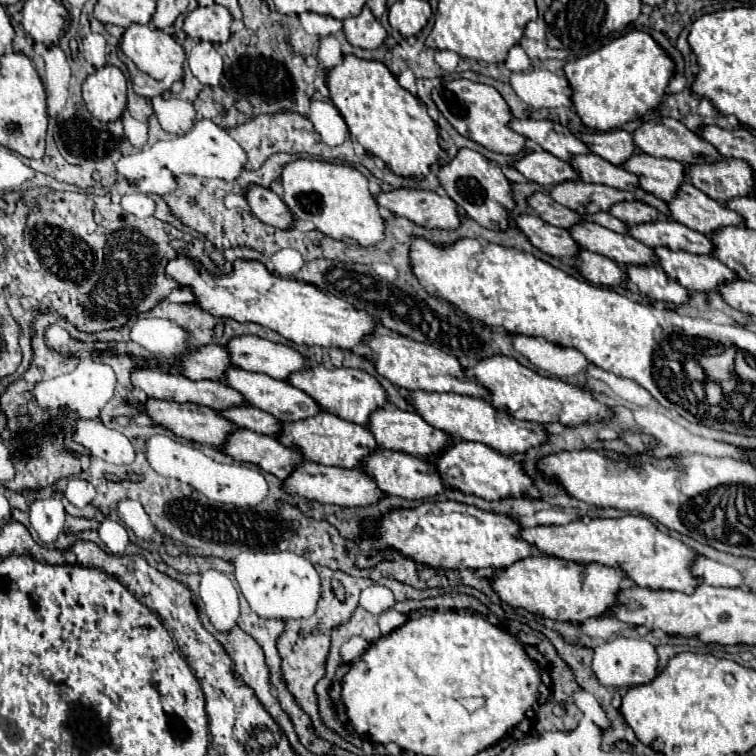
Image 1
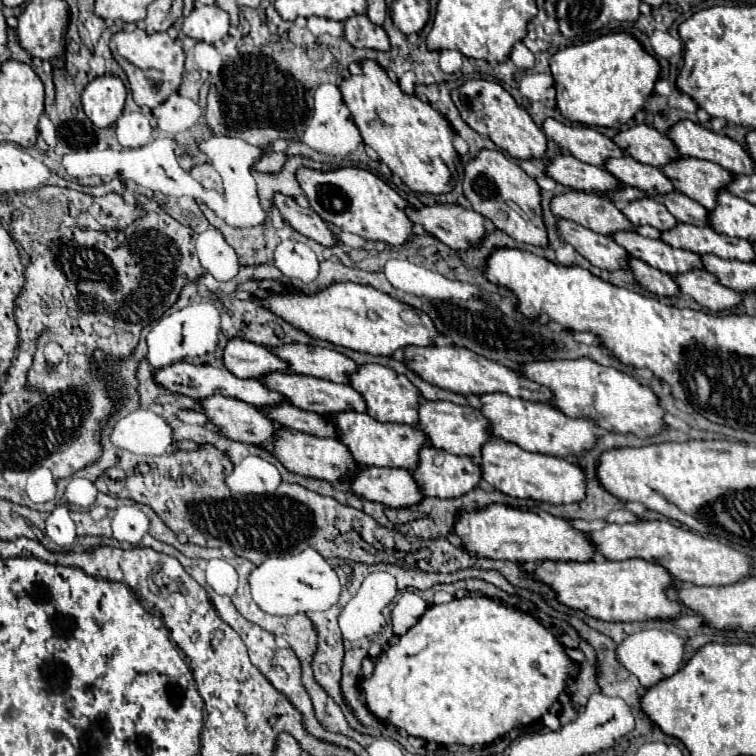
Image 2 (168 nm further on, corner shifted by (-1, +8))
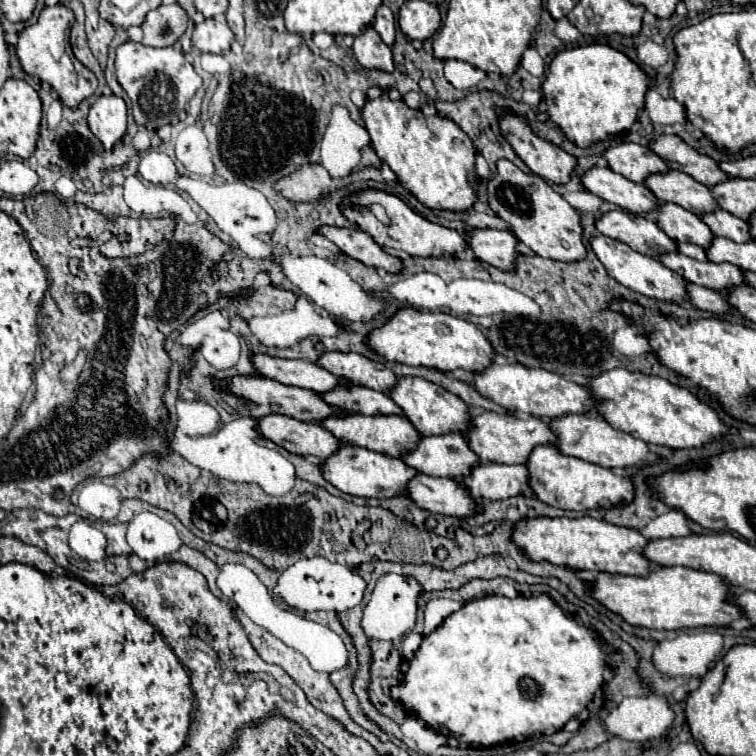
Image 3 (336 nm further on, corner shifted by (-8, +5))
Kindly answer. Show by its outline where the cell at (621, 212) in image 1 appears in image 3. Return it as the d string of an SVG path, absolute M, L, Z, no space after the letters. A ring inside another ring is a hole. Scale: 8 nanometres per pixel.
M662 204L658 208L658 224L660 228L678 242L692 242L702 248L712 244L712 230L702 222L700 216L684 210L678 204Z

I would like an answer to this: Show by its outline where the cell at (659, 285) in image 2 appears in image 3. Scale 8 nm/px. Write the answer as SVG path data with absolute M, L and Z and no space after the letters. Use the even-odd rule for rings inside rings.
M688 284L688 296L690 296L690 302L700 308L700 310L708 310L712 314L726 314L726 312L732 312L734 308L728 304L726 296L716 292L716 290L710 290L710 288L702 288L702 286L696 286L696 284Z

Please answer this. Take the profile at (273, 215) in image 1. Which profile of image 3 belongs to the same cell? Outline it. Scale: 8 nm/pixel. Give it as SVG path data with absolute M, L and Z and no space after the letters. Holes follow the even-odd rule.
M324 226L320 230L322 236L326 236L330 242L334 242L346 256L372 266L372 268L382 268L392 274L402 272L402 260L398 256L392 256L378 246L370 234L358 230L358 228L334 228L334 226Z

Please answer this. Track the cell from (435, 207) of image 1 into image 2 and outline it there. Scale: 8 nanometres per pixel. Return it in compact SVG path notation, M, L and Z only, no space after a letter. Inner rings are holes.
M457 203L425 205L421 209L405 209L411 223L421 225L427 233L437 237L451 249L467 249L485 235L485 219L473 209L465 209Z

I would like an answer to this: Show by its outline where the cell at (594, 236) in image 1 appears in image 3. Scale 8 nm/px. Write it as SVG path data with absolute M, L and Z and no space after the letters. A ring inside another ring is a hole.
M664 254L660 262L670 270L684 276L688 282L696 286L704 286L716 292L726 292L732 286L746 284L744 272L732 264L714 264L714 262L698 262L684 254Z

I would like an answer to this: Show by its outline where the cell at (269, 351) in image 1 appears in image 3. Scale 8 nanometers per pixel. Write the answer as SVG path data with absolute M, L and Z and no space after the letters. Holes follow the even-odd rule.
M326 352L322 354L318 364L330 370L332 374L340 376L342 380L348 380L366 388L374 388L380 392L390 392L398 382L398 376L390 368L386 368L382 362L374 362L354 352L346 352L346 354Z

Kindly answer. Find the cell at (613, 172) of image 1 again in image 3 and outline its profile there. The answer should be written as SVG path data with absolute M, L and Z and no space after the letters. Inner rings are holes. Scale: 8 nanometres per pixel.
M668 170L664 174L652 174L646 180L646 186L662 200L678 204L694 214L710 214L718 210L718 202L712 198L710 188L696 182L692 176Z

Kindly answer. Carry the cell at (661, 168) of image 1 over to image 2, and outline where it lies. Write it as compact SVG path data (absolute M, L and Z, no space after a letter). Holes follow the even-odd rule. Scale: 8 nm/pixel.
M683 155L677 159L677 163L661 167L661 173L673 183L679 193L689 195L689 199L701 203L709 211L717 205L715 191L721 189L731 177L731 173L717 163Z

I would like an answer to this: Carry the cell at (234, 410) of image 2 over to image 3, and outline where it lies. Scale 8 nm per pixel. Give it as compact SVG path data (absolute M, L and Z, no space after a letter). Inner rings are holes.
M268 414L260 418L260 432L264 434L264 438L286 448L288 452L300 456L312 454L322 460L326 460L336 450L340 450L340 446L344 446L344 442L328 432L322 424L302 422L282 414Z

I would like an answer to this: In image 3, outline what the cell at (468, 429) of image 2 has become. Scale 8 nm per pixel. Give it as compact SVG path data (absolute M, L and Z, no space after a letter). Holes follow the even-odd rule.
M478 412L472 420L474 430L464 432L468 438L470 448L480 456L482 462L498 462L498 464L526 464L528 454L536 446L554 446L558 442L558 436L552 432L546 420L526 416L516 418L510 414L496 414L496 412Z

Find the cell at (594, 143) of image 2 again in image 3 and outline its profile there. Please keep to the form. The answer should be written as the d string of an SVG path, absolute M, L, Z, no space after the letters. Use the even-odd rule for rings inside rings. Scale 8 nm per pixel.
M618 144L604 152L604 158L610 162L610 168L632 182L646 182L652 174L668 172L670 166L654 154L648 146L642 144Z

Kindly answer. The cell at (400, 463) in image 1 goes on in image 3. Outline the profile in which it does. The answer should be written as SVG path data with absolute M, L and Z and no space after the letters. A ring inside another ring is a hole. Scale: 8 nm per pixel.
M492 462L486 466L476 466L472 474L462 480L462 484L470 488L474 498L484 500L504 500L530 490L526 466L506 466Z

